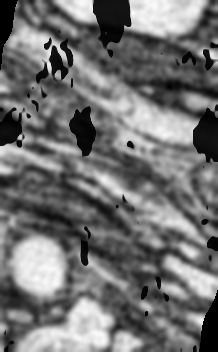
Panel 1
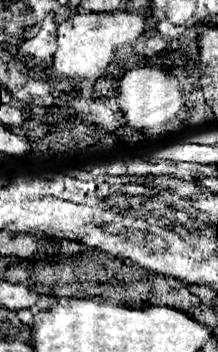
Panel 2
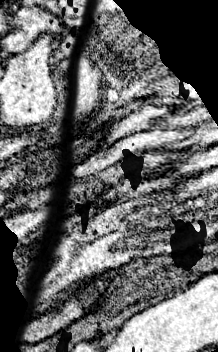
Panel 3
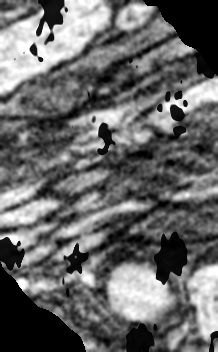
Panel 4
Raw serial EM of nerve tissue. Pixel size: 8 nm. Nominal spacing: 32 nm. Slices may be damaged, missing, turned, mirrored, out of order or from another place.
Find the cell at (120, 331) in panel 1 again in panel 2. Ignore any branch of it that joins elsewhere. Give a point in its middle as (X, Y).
(45, 44)

